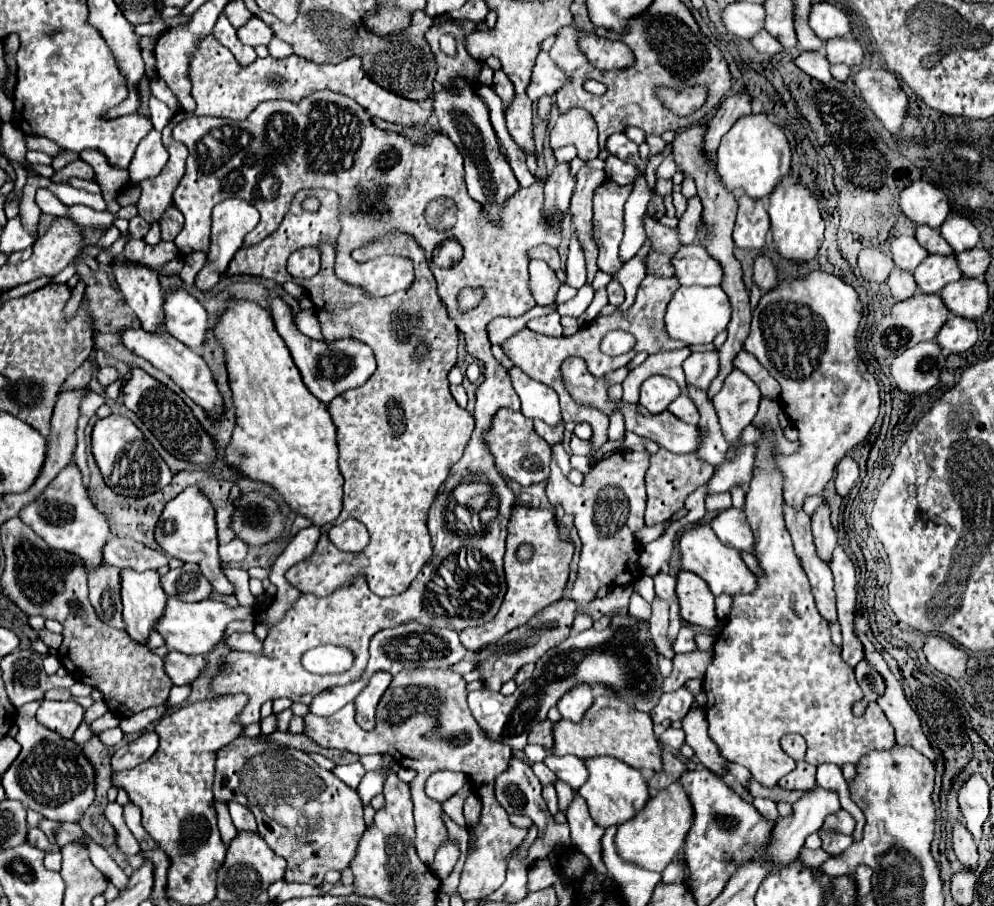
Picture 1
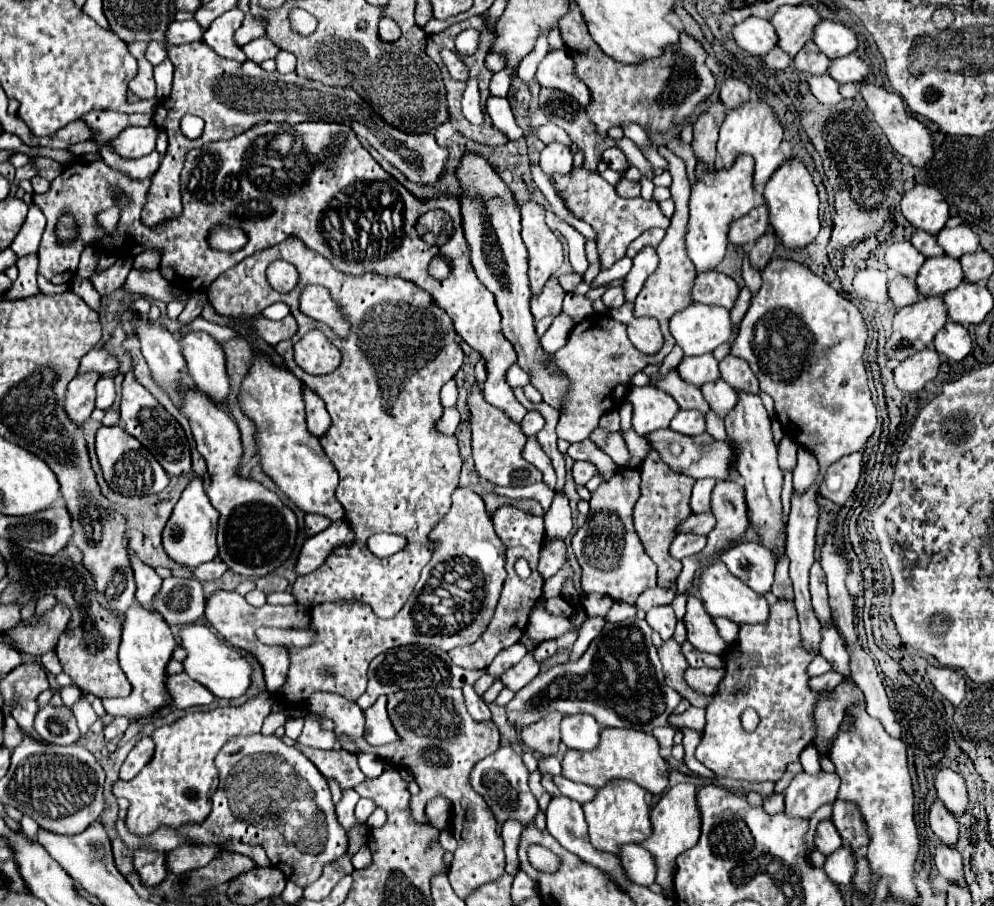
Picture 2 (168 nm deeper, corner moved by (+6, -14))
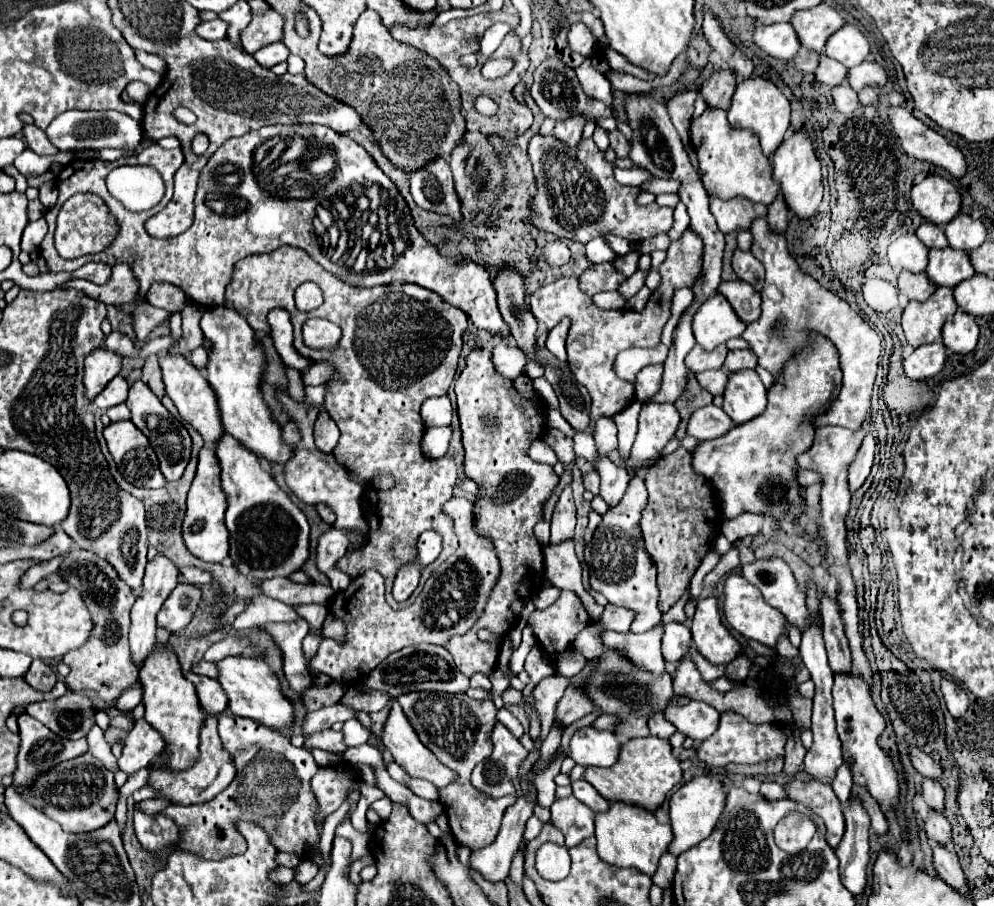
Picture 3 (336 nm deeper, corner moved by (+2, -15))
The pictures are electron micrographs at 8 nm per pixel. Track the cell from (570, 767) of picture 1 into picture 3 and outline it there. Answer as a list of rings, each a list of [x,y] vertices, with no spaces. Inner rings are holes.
[[[574,780],[572,788],[574,788],[574,796],[580,802],[584,802],[588,808],[592,808],[594,812],[606,812],[610,808],[610,802],[606,798],[602,798],[590,782],[586,782],[586,780]]]

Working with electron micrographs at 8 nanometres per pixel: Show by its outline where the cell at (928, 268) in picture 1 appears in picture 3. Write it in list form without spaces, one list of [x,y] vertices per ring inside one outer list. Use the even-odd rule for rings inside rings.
[[[950,246],[942,250],[930,248],[930,262],[926,272],[936,286],[950,286],[950,288],[976,274],[968,252]]]

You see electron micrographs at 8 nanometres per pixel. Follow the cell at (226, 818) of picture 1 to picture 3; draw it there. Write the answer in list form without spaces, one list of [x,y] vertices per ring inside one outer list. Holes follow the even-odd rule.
[[[276,868],[276,870],[272,870],[272,874],[270,874],[270,878],[272,878],[274,882],[282,882],[282,884],[292,882],[294,876],[296,876],[296,870],[290,870],[290,868]]]

